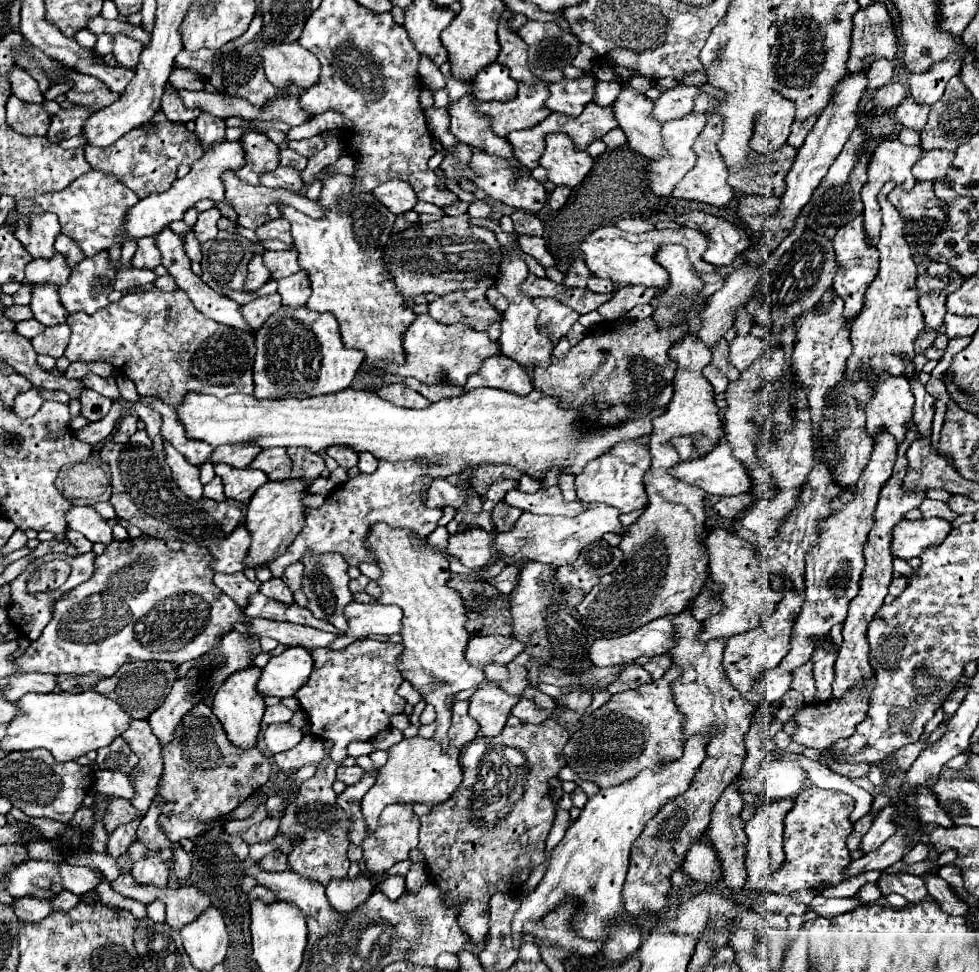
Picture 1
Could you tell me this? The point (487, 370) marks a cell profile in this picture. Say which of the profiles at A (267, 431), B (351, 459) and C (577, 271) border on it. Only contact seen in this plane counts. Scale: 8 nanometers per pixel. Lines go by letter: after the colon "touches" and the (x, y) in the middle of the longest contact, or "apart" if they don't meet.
A: touches (500, 390)
B: apart
C: apart

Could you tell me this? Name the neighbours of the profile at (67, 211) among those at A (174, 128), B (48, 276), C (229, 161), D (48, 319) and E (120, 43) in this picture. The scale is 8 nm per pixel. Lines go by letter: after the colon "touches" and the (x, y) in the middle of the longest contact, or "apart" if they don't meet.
A: touches (119, 181)
B: apart
C: touches (126, 219)
D: apart
E: apart

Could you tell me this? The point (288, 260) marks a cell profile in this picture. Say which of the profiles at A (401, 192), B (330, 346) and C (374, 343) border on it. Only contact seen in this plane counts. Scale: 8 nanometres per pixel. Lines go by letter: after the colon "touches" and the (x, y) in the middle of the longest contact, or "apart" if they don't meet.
A: apart
B: apart
C: touches (297, 257)

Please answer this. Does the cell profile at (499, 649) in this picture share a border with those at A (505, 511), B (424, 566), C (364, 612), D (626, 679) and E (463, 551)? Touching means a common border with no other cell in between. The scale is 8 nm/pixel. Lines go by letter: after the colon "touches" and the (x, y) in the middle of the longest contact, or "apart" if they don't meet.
A: apart
B: touches (466, 659)
C: apart
D: apart
E: apart

